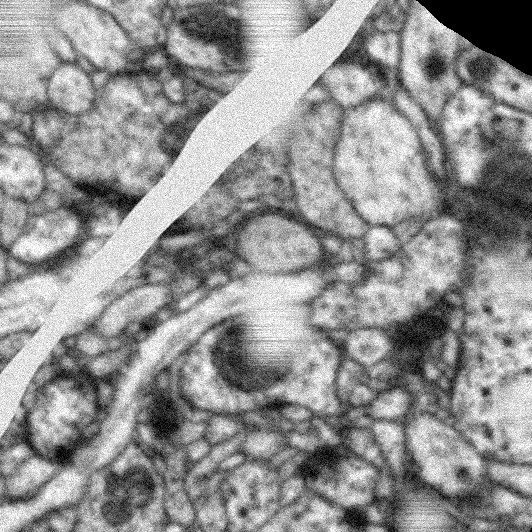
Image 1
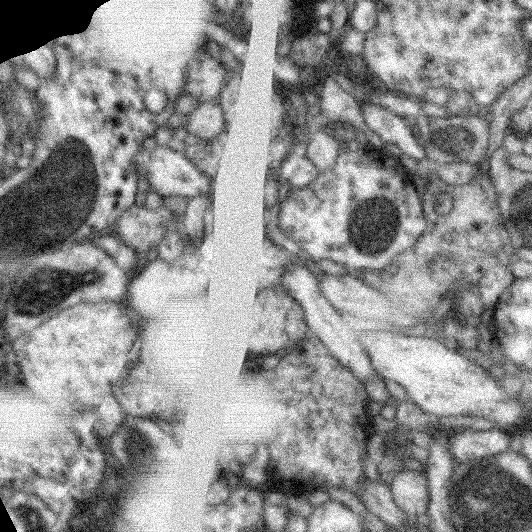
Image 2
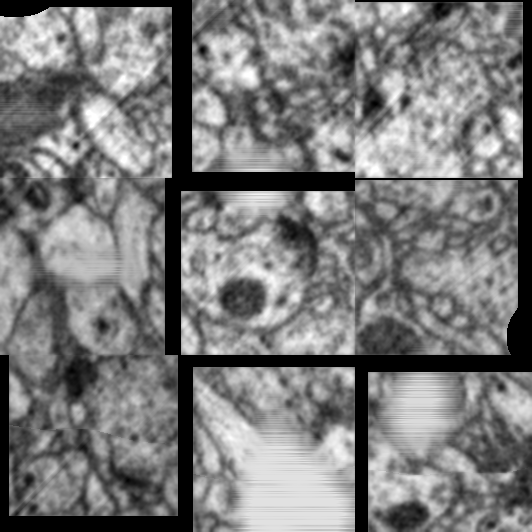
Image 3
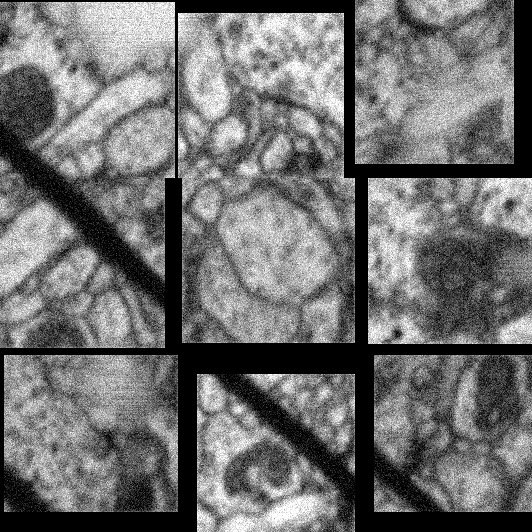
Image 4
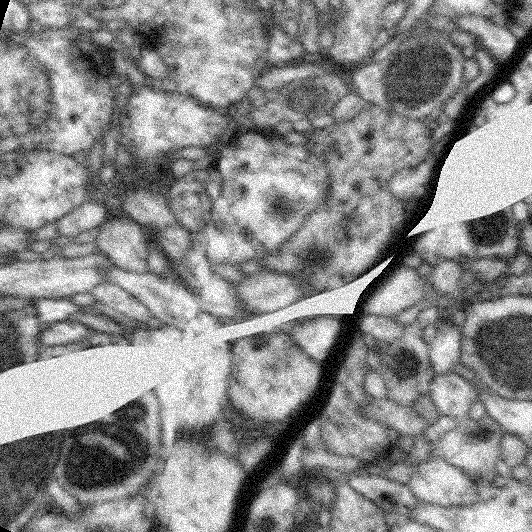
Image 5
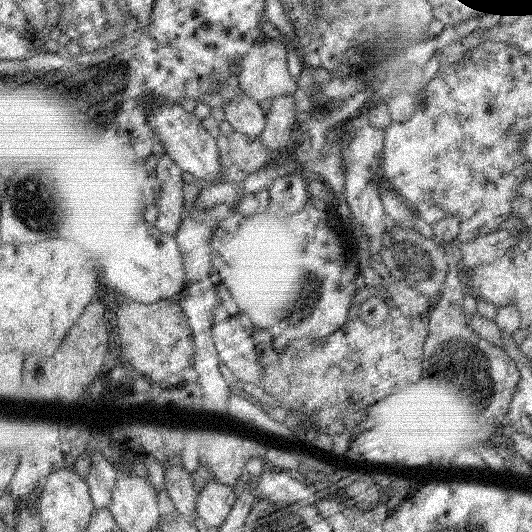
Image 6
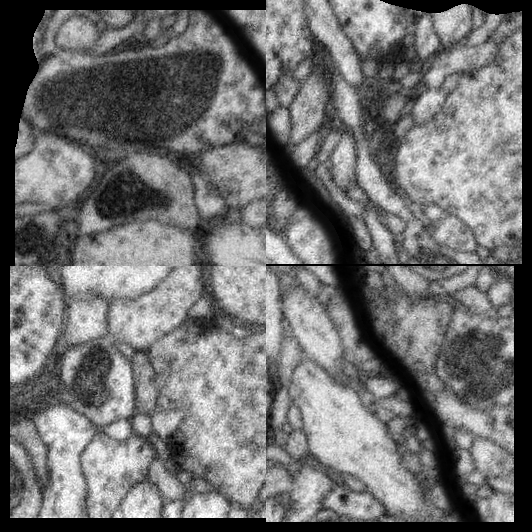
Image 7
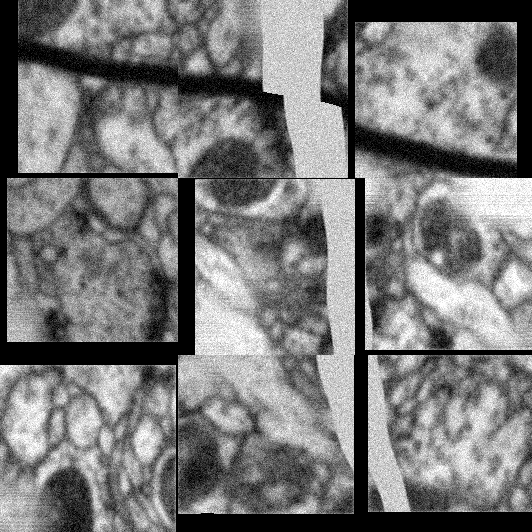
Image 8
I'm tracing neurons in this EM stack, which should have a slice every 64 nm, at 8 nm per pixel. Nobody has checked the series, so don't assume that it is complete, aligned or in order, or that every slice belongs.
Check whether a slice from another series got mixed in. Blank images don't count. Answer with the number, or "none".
none

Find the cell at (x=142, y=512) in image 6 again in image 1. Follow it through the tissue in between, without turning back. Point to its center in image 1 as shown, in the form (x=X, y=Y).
(x=68, y=88)

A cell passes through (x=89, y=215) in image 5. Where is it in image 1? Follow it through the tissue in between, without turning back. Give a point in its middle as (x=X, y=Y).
(x=394, y=404)

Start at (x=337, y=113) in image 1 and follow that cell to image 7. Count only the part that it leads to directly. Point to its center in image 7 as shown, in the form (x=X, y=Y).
(x=141, y=322)

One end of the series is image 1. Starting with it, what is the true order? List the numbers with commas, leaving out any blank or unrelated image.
1, 4, 8, 7, 2, 6, 3, 5

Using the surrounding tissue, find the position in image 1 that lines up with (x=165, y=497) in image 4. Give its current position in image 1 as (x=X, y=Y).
(x=338, y=444)

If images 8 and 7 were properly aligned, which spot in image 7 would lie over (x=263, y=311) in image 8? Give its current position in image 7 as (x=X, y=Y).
(x=359, y=387)

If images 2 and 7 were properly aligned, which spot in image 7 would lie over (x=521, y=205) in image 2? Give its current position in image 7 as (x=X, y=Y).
(x=465, y=344)

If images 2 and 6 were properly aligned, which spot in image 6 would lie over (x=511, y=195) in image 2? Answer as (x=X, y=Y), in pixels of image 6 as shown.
(x=440, y=341)

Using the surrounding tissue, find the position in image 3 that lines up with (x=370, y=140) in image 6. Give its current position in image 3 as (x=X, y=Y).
(x=344, y=132)

